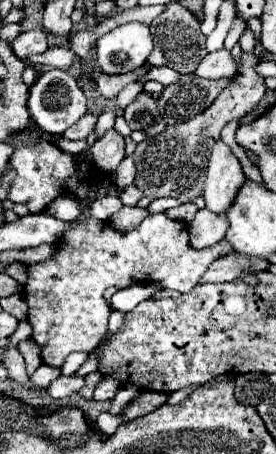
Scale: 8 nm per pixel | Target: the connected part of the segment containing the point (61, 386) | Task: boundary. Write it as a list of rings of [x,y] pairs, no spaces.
[[[59,377],[57,381],[51,383],[47,391],[51,397],[59,399],[59,397],[69,397],[77,393],[81,387],[83,387],[83,377]]]

